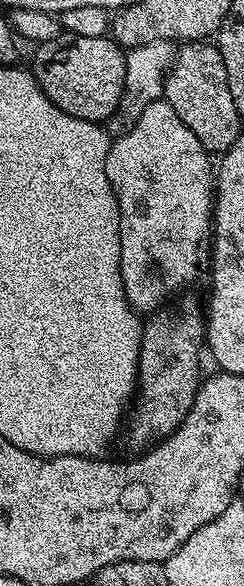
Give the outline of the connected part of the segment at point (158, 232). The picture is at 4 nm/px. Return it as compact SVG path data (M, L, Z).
M164 98L151 102L151 106L147 106L147 110L143 110L143 114L139 114L139 122L135 122L133 128L120 133L110 143L105 169L107 170L107 178L111 182L111 190L117 199L119 218L121 219L121 225L119 226L119 234L121 235L121 281L123 282L125 296L129 299L129 307L138 313L153 314L157 312L162 305L172 301L178 293L185 290L180 290L180 288L187 287L196 278L197 271L201 268L201 247L204 244L206 247L207 241L210 239L215 207L215 164L214 161L211 162L209 159L211 159L211 153L200 144L199 139L195 138L195 134L187 128L186 123L179 118L178 114L175 114L175 110Z

